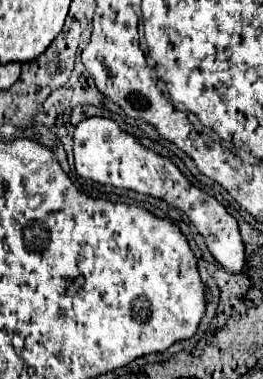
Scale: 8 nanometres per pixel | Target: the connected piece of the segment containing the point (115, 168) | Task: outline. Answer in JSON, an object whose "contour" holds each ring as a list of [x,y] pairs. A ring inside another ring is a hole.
{"contour":[[[90,117],[78,123],[74,129],[74,163],[76,173],[84,179],[152,195],[184,211],[200,233],[200,237],[206,241],[206,247],[212,257],[222,263],[224,269],[238,273],[244,267],[244,245],[238,233],[238,223],[224,209],[224,205],[194,187],[168,157],[146,149],[132,133],[120,129],[116,121],[106,117]]]}

